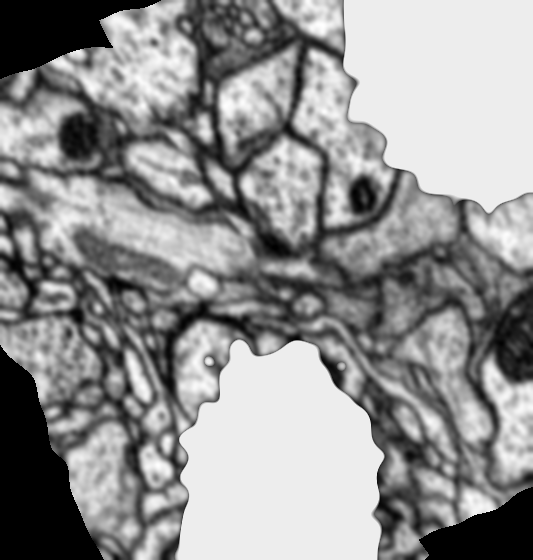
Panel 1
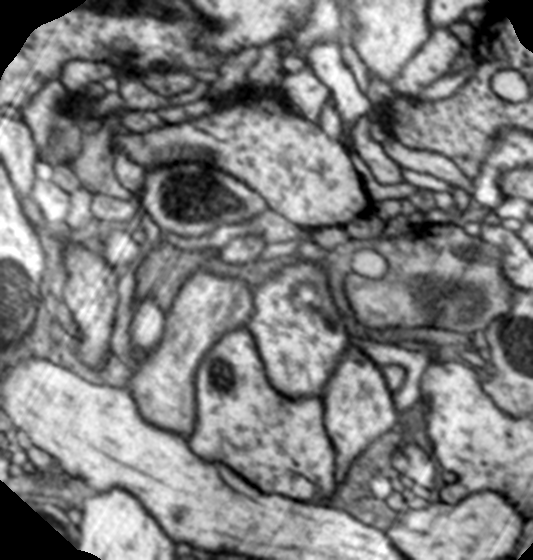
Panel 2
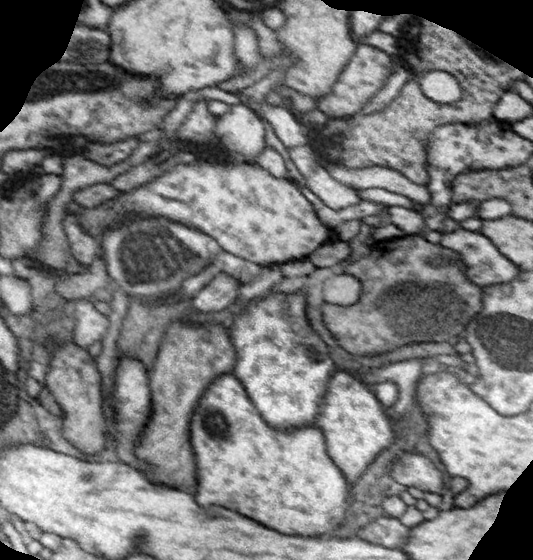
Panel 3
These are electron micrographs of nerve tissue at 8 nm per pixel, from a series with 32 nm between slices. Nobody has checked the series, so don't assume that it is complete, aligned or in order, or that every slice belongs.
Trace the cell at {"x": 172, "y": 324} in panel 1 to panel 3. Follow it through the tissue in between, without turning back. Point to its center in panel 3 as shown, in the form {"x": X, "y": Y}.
{"x": 347, "y": 230}

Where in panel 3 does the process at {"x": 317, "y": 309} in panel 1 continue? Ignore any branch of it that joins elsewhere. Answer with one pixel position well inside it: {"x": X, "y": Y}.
{"x": 221, "y": 293}

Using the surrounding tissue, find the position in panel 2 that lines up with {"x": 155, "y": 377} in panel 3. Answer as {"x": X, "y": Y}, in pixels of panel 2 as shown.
{"x": 172, "y": 314}

